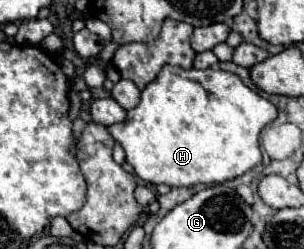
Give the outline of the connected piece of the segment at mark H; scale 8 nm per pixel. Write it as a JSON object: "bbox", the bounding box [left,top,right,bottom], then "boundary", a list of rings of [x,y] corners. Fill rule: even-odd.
{"bbox":[109,66,277,186],"boundary":[[[163,66],[163,70],[157,74],[155,82],[147,84],[145,90],[141,92],[141,102],[137,104],[137,108],[127,112],[127,118],[119,124],[109,126],[111,136],[125,148],[127,154],[127,162],[135,168],[135,174],[149,182],[149,184],[167,184],[167,186],[195,186],[195,184],[223,184],[225,180],[233,180],[237,176],[243,176],[247,170],[255,168],[257,164],[261,164],[261,150],[259,150],[259,132],[277,118],[277,108],[265,100],[259,92],[251,90],[249,86],[243,84],[243,80],[233,74],[233,72],[225,72],[221,68],[205,68],[205,70],[197,70],[197,68],[179,68],[179,66]]]}

